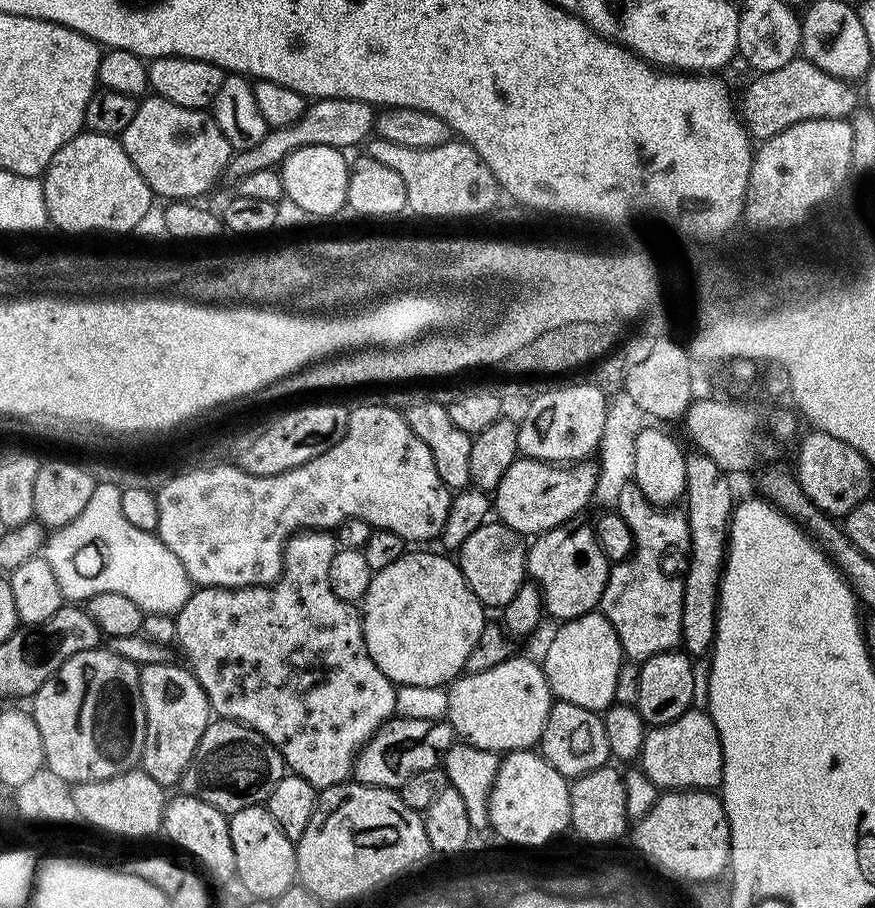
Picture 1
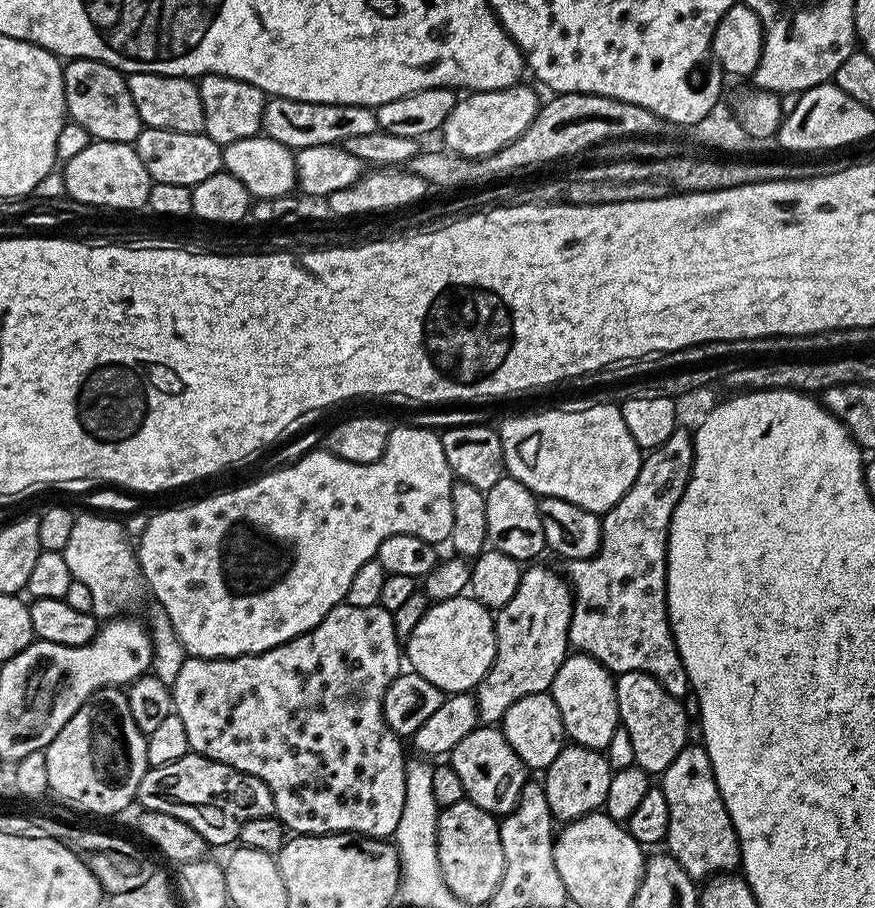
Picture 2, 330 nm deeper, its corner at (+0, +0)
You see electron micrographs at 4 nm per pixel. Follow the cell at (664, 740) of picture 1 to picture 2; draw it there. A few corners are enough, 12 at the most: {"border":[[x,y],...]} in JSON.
{"border":[[708,751],[659,777],[666,848],[697,882],[741,867]]}

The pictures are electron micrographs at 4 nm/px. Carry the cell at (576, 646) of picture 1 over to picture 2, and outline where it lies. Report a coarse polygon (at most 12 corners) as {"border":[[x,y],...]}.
{"border":[[573,651],[550,694],[571,743],[608,749],[621,727],[616,682]]}

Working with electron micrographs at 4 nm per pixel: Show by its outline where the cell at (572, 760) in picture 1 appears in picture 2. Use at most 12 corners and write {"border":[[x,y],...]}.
{"border":[[565,743],[542,772],[553,821],[601,811],[613,771],[601,749]]}

